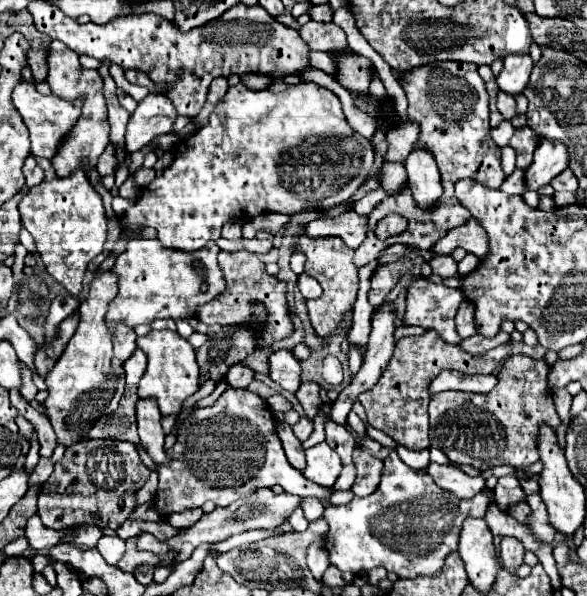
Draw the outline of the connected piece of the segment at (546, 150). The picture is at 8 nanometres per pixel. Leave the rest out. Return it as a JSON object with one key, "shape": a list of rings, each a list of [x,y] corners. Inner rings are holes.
{"shape":[[[543,141],[535,149],[533,163],[525,169],[525,187],[527,191],[539,191],[543,185],[549,185],[555,175],[565,171],[569,165],[567,147],[563,143]]]}

